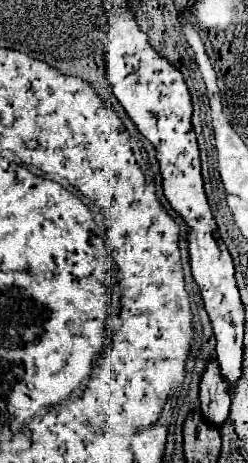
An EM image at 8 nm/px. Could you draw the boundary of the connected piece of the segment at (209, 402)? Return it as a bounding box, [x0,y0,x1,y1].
[200,362,230,428]

